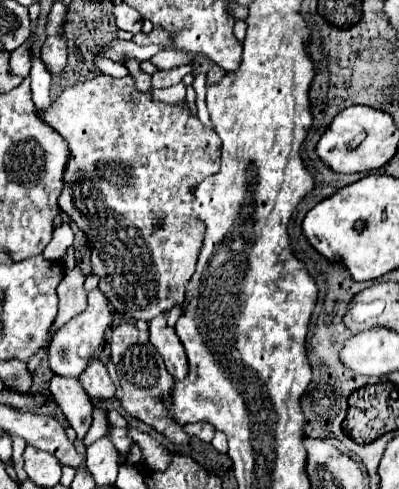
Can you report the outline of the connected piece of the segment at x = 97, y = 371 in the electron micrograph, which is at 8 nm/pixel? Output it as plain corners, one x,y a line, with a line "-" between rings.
92,359
78,379
92,399
112,399
116,393
116,387
110,381
104,363
100,363
98,359

